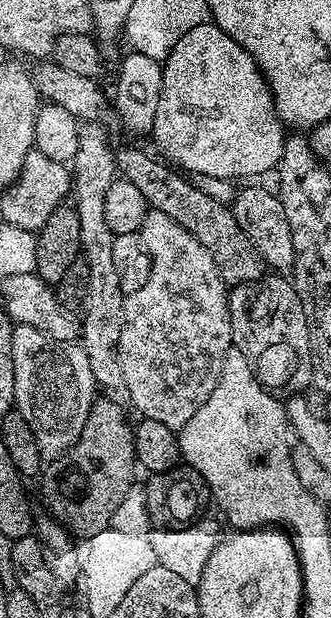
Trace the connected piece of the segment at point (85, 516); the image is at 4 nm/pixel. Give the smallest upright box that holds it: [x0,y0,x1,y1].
[41,399,137,538]

